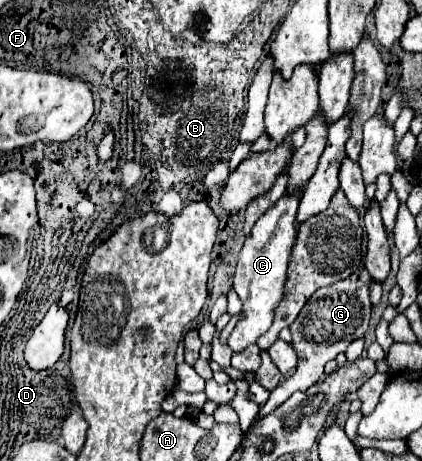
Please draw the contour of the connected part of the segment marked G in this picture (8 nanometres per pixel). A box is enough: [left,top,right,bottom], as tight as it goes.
[260,276,372,414]

